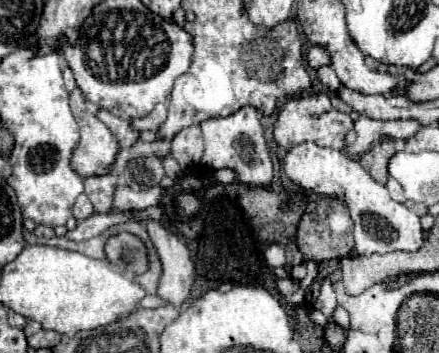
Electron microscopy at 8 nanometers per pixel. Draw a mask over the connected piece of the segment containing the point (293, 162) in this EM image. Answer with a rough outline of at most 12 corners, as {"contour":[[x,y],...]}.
{"contour":[[293,146],[287,176],[339,198],[361,256],[423,244],[421,222],[347,152]]}

